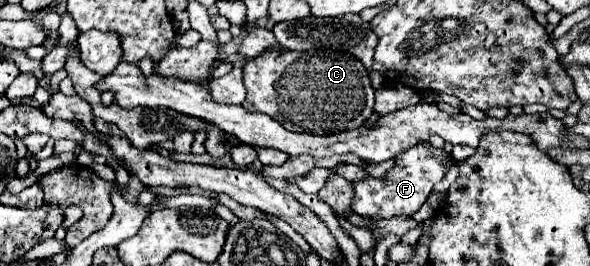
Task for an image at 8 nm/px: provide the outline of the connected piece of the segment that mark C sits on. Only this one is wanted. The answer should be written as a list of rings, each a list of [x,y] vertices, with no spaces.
[[[268,49],[244,65],[246,101],[242,107],[250,113],[266,113],[294,133],[334,135],[358,129],[374,109],[374,89],[368,73],[362,61],[350,53],[332,53],[330,49],[312,53]]]

